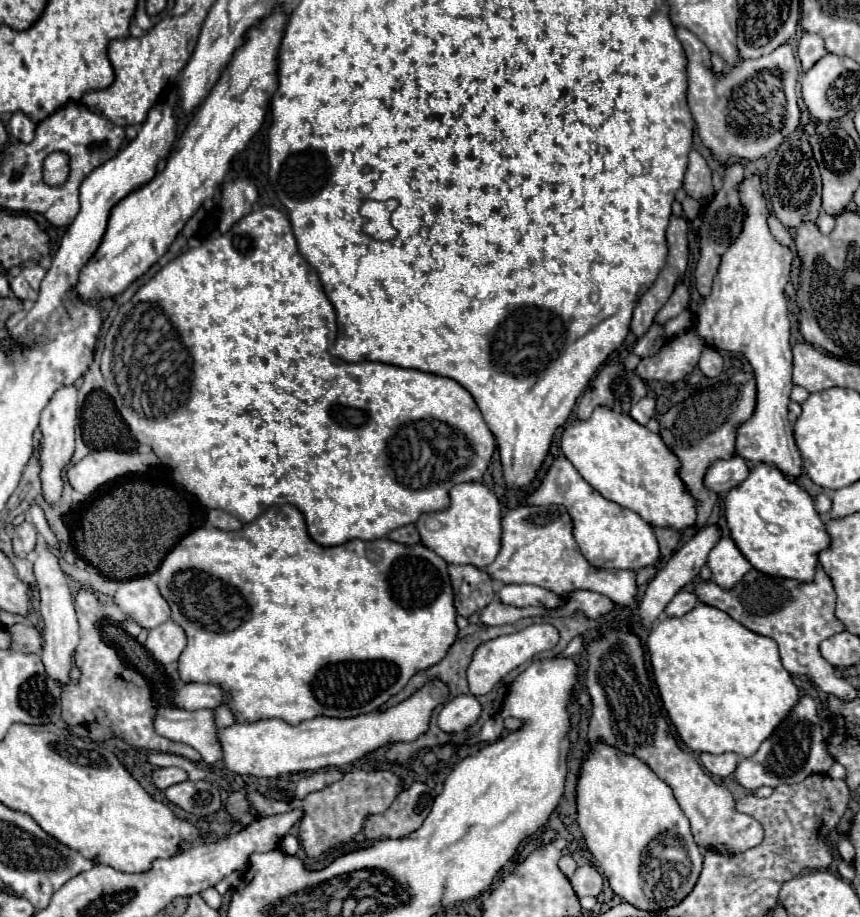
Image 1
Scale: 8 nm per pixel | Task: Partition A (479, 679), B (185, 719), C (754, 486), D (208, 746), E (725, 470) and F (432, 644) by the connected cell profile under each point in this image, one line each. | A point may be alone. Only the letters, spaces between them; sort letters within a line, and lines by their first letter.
A
B D
C
E
F

